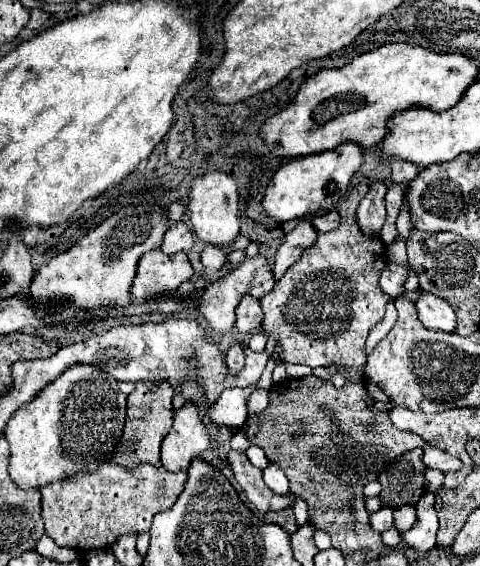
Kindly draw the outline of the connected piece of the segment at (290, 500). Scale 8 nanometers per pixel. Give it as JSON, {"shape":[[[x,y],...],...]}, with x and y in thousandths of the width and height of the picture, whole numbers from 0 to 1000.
{"shape":[[[477,797],[473,811],[469,811],[473,825],[485,832],[494,853],[502,857],[502,864],[510,867],[515,882],[544,903],[585,903],[598,896],[610,896],[615,889],[615,875],[598,871],[598,875],[577,875],[569,871],[544,843],[544,829],[527,825],[523,814],[510,807],[510,800],[502,797]]]}

